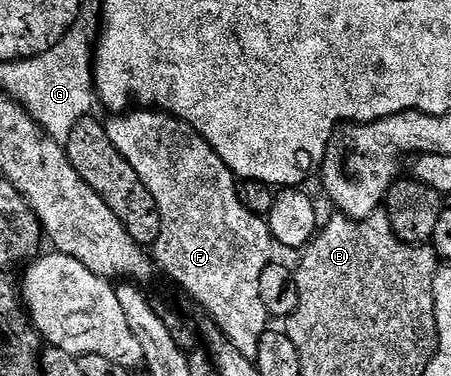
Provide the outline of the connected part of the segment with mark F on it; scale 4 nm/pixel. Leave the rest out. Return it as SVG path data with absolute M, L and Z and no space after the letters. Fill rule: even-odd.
M130 110L125 114L111 115L109 119L105 125L112 146L116 146L128 166L136 170L140 182L149 188L160 210L160 234L152 245L157 267L161 271L163 268L210 315L207 317L217 324L240 354L254 357L260 338L268 330L268 315L260 300L259 285L260 274L272 260L269 223L261 216L252 215L243 206L238 197L239 181L234 173L191 124L161 110Z

